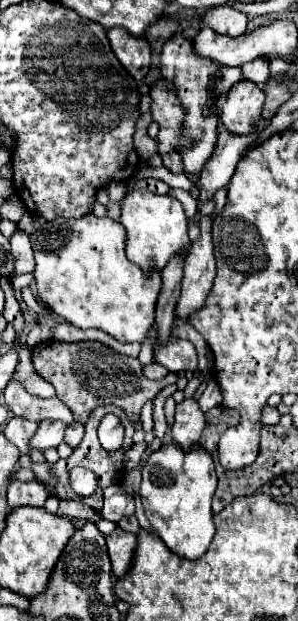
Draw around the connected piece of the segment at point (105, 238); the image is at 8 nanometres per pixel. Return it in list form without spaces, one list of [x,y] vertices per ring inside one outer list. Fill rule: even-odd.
[[[87,215],[83,219],[55,219],[31,235],[31,247],[37,261],[37,295],[49,311],[77,329],[95,327],[123,343],[141,343],[145,339],[147,329],[155,321],[155,303],[161,289],[161,275],[143,275],[141,267],[125,257],[125,233],[121,223],[95,215]]]

